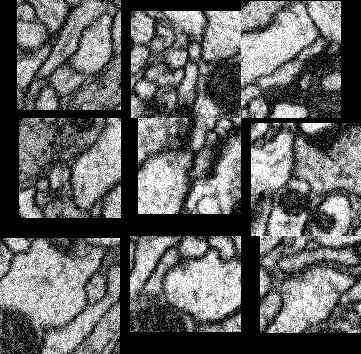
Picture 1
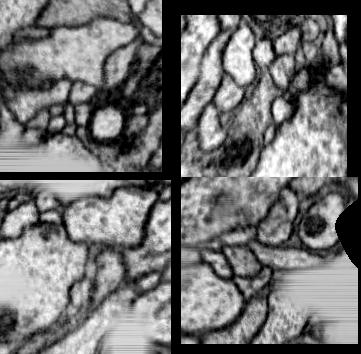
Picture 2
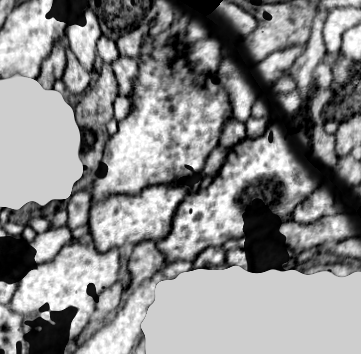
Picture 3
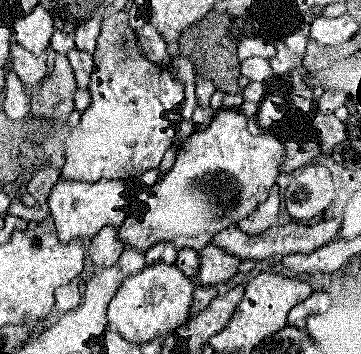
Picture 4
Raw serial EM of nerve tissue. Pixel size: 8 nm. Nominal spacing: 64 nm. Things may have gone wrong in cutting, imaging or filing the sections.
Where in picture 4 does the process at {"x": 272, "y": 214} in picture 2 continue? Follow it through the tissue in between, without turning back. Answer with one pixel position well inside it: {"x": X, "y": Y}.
{"x": 263, "y": 219}

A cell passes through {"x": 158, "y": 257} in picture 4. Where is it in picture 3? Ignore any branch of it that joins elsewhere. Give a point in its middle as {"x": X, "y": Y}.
{"x": 213, "y": 256}

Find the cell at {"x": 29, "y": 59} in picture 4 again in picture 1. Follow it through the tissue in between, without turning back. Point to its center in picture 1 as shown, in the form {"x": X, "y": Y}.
{"x": 64, "y": 80}

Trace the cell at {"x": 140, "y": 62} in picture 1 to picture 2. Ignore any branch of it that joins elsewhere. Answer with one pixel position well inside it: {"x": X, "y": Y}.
{"x": 283, "y": 69}

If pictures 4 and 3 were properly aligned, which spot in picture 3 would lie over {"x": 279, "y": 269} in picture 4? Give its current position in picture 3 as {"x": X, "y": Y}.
{"x": 335, "y": 256}

